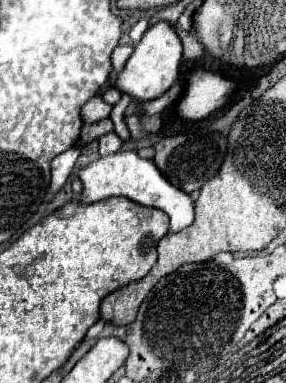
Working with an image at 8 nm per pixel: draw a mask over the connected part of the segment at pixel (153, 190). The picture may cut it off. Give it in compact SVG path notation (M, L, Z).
M116 151L116 153L100 155L96 161L86 165L84 169L80 169L78 177L82 181L82 193L78 195L80 203L94 203L100 199L108 199L112 195L122 195L140 205L162 209L170 217L170 229L168 229L170 233L178 233L194 221L194 203L192 203L190 195L186 195L178 187L170 185L162 177L162 173L154 165L154 161L138 157L136 151Z

